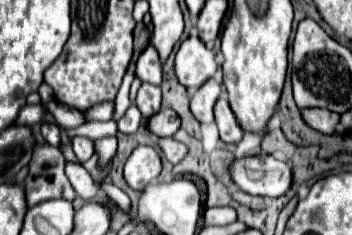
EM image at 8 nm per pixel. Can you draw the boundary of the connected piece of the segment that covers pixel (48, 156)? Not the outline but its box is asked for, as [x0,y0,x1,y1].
[24,144,76,208]

